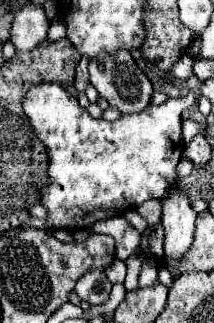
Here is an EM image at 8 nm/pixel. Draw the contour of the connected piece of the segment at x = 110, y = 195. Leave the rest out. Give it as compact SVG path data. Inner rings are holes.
M36 84L28 90L28 94L24 96L24 102L22 102L22 110L26 114L26 118L30 120L30 126L36 134L36 138L42 140L42 144L46 146L48 150L48 162L50 162L50 168L48 168L48 182L46 186L42 188L42 194L40 194L40 204L46 208L48 216L46 216L46 226L50 230L82 230L82 228L90 228L94 222L98 220L108 220L108 218L114 218L118 214L122 214L124 210L130 210L130 208L136 208L138 204L150 200L150 198L162 198L176 182L176 164L178 160L182 158L182 152L184 152L184 142L182 142L182 136L180 136L180 124L182 124L182 112L184 108L192 108L192 104L196 102L196 96L188 94L184 98L168 98L164 104L160 106L148 106L146 110L142 112L136 112L136 114L126 114L126 116L120 116L118 120L114 122L108 122L104 118L92 118L86 108L82 108L78 104L78 100L74 96L70 96L60 84Z

